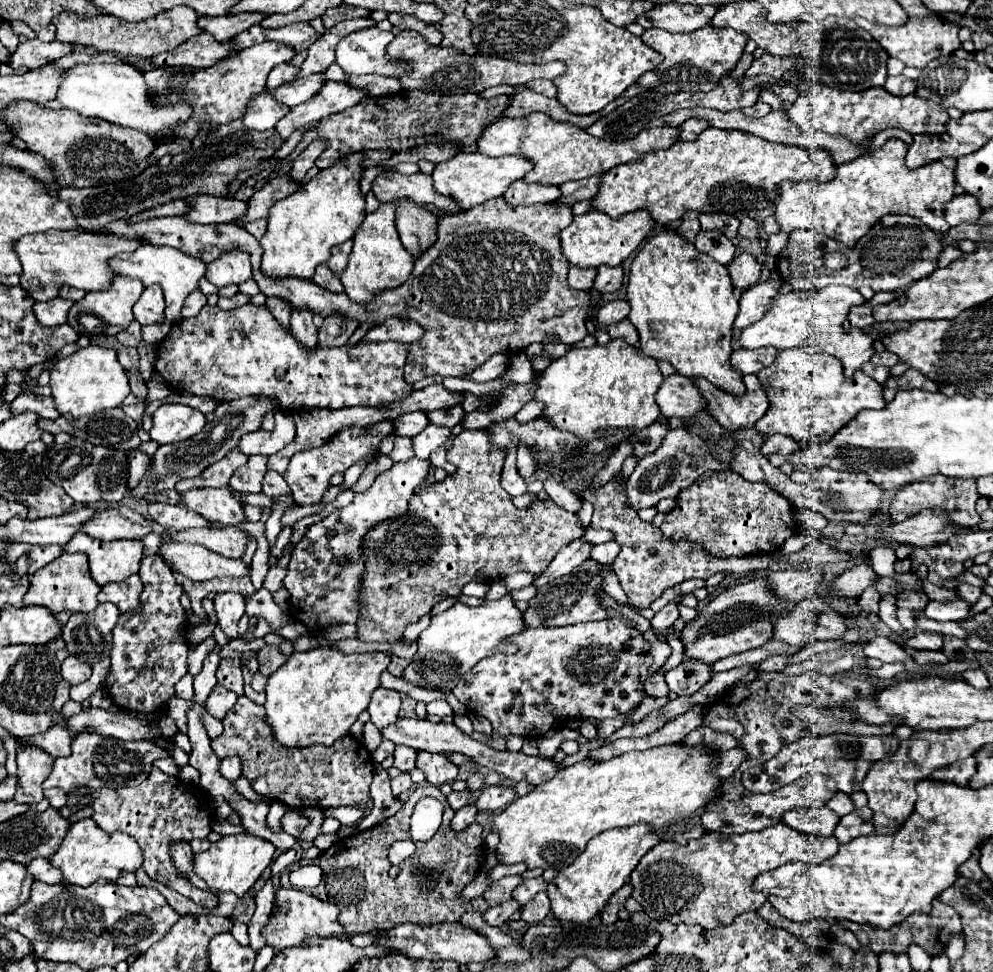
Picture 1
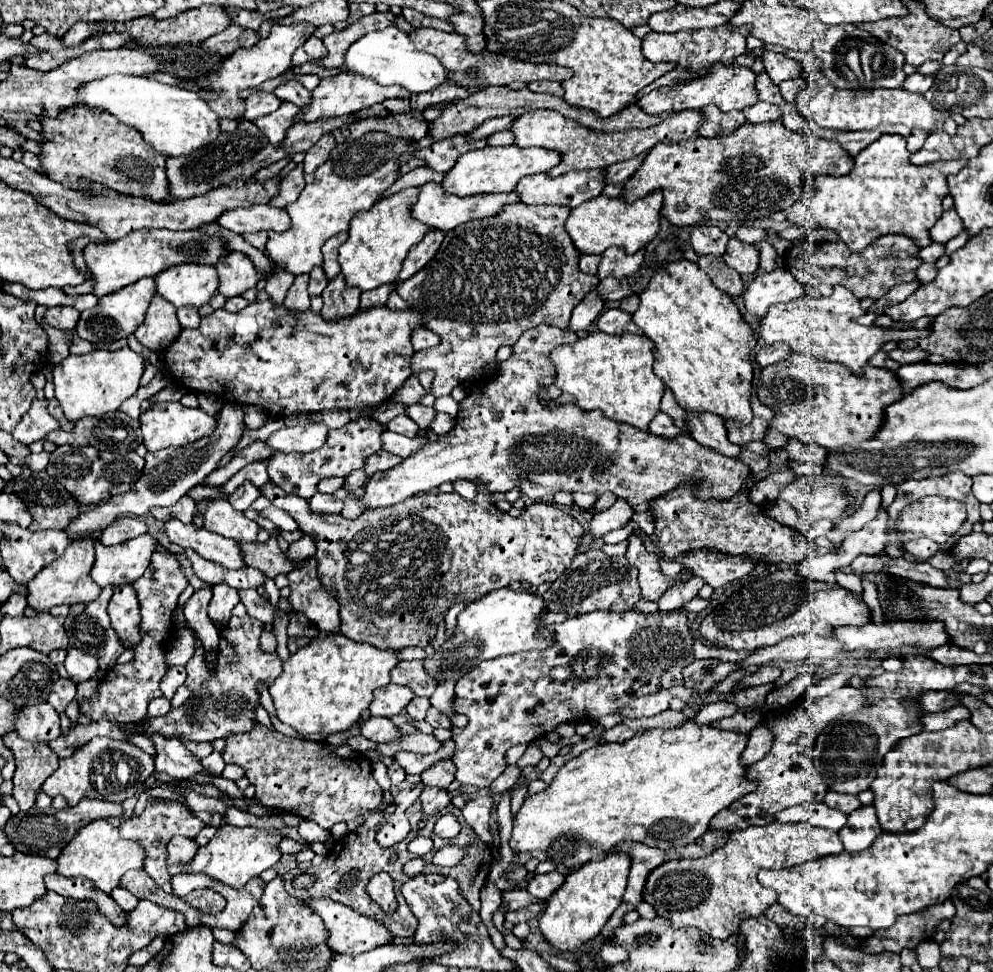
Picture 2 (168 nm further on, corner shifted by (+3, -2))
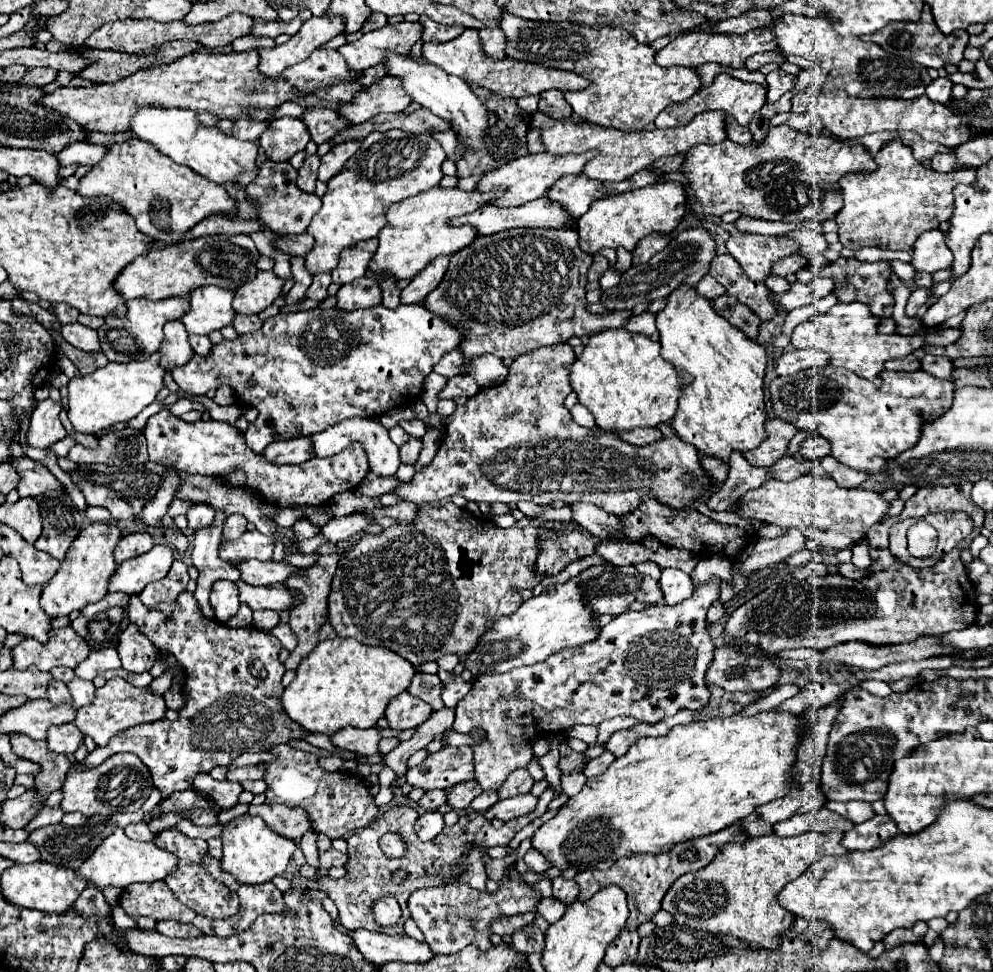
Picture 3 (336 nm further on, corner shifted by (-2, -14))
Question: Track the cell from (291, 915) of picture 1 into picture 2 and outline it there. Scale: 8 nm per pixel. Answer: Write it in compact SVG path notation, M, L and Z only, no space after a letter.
M308 899L304 903L306 903L306 907L310 907L310 911L314 911L316 915L322 917L324 927L328 931L328 947L334 953L358 955L358 953L366 953L374 947L380 947L380 945L386 945L386 943L392 941L392 935L388 933L386 927L382 927L380 923L376 923L370 917L358 915L356 911L352 911L350 907L346 907L342 903L336 903L336 901L330 901L330 899Z

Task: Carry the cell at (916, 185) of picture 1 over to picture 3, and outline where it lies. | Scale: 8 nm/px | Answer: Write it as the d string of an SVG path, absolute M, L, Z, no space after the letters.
M899 139L887 143L877 155L877 171L857 171L841 179L843 209L835 221L839 225L841 245L847 249L879 247L883 251L913 251L915 239L923 231L937 229L943 219L953 215L953 189L959 183L971 185L977 169L957 169L937 173L923 167L911 153L911 147Z

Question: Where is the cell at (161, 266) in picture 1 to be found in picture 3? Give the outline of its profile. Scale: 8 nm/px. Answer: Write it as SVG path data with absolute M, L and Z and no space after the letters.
M199 287L189 293L191 311L183 317L183 325L189 333L209 335L231 325L237 311L231 305L233 293L219 287Z

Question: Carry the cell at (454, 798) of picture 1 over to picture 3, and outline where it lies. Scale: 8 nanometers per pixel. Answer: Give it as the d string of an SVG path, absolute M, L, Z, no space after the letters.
M427 811L415 821L413 829L421 841L431 841L443 831L443 815L439 811Z

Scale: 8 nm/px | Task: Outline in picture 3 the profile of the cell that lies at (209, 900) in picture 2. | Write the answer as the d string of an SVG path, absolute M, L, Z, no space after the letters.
M167 829L161 831L155 839L155 843L161 849L167 849L171 853L175 853L179 857L179 865L177 871L171 873L165 883L169 885L169 889L175 893L175 897L187 905L189 909L193 909L199 915L211 917L211 919L225 919L231 917L239 911L239 897L235 891L231 891L229 887L225 887L223 883L215 883L215 879L211 877L211 873L207 873L201 865L201 859L207 855L207 843L203 839L189 839L183 833L175 831L175 829Z

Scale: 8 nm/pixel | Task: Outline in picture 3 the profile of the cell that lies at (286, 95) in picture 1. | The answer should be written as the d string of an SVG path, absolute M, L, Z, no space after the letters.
M241 117L233 123L233 129L229 135L237 137L237 139L245 139L245 141L257 141L265 127L267 127L267 123L253 123L253 121Z

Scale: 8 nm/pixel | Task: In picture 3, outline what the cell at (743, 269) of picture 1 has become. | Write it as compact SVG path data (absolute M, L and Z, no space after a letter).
M759 233L731 235L725 245L751 281L763 281L777 259L799 253L801 247L799 241L789 235L759 235Z

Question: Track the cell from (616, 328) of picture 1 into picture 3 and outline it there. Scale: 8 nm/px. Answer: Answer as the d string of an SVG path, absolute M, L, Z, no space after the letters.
M649 311L639 313L639 315L633 315L629 319L629 323L627 323L625 329L631 331L631 333L643 333L643 335L647 335L653 341L659 339L657 327L655 327L655 313L649 313Z

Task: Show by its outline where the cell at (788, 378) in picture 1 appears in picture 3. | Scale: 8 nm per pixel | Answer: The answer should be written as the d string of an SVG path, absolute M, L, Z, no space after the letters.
M823 367L799 371L791 377L777 377L771 381L771 403L779 419L793 423L799 431L815 429L831 443L831 455L851 467L865 473L881 473L887 469L887 463L897 459L903 451L915 447L919 441L919 431L927 419L939 419L943 411L949 411L953 399L953 383L937 379L925 371L894 372L883 370L880 375L881 385L861 379L841 367Z

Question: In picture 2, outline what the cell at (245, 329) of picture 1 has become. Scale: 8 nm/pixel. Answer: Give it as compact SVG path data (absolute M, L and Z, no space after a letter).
M256 301L238 313L218 309L202 317L200 327L182 329L178 339L166 349L166 361L174 379L180 381L184 389L212 393L224 403L256 405L272 417L330 409L364 411L388 401L410 377L410 357L414 355L410 333L418 325L422 325L422 315L416 311L372 307L342 321L324 321L312 311L292 315L286 307L276 307L270 301Z

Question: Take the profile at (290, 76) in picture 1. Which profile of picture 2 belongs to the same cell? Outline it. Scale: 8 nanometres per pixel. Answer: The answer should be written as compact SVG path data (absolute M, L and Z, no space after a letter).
M288 79L286 83L278 85L274 89L274 95L284 99L284 101L290 101L290 103L294 103L298 107L304 107L310 101L310 97L312 97L312 93L298 79Z

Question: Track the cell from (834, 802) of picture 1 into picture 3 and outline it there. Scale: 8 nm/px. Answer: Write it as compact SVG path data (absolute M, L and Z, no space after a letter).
M827 801L825 807L839 813L839 815L843 815L843 817L847 817L853 823L865 823L867 819L871 819L875 815L873 807L869 803L863 803L863 801L847 801L847 803Z

